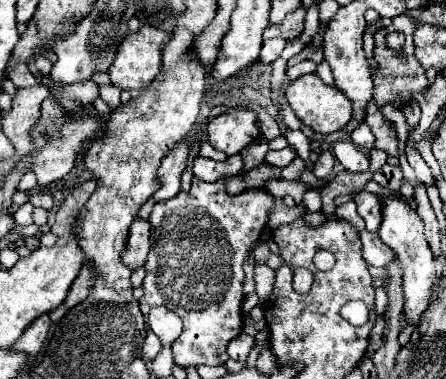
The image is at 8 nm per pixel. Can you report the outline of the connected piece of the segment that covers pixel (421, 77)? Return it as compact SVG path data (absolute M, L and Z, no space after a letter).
M386 28L374 34L374 62L372 80L374 80L374 100L378 104L394 102L396 98L406 104L412 100L412 94L424 92L430 88L426 70L422 64L414 62L414 58L400 60L392 50L384 44Z

